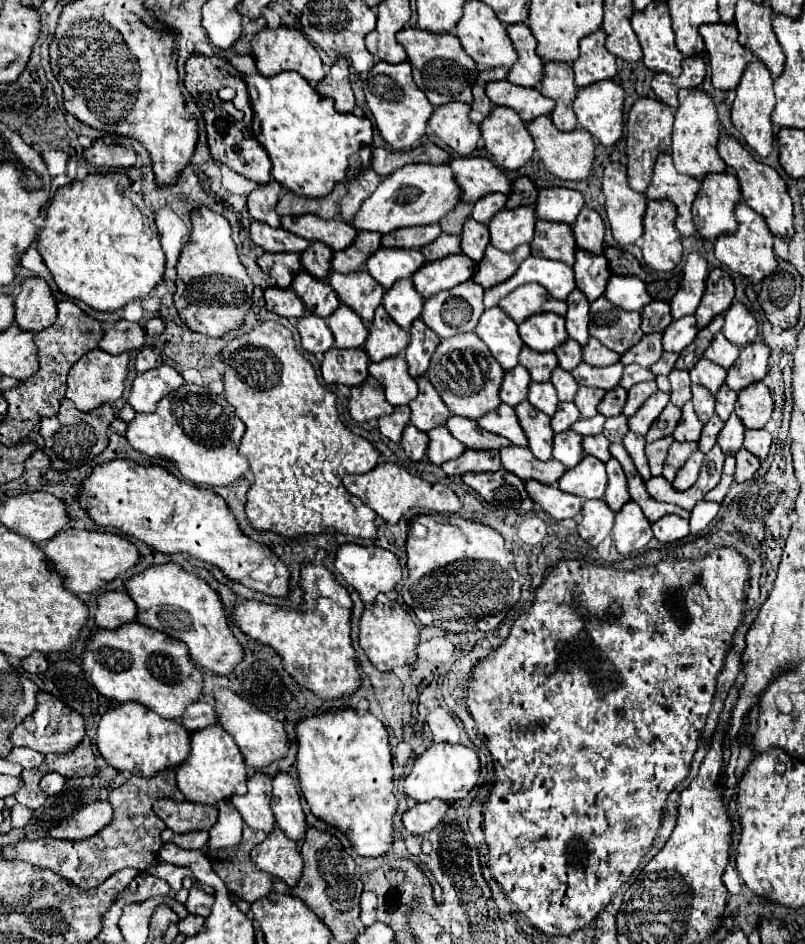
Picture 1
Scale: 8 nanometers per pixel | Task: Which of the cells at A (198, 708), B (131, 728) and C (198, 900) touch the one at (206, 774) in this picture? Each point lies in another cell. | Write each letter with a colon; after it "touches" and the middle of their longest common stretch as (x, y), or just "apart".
A: touches (205, 727)
B: touches (189, 752)
C: apart

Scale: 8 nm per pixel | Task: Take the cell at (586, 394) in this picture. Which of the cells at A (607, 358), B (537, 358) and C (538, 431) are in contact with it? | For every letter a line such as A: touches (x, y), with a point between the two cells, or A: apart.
A: apart
B: apart
C: apart

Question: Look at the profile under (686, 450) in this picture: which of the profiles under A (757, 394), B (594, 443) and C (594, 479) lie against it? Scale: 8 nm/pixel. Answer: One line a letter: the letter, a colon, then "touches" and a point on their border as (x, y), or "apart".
A: apart
B: apart
C: apart

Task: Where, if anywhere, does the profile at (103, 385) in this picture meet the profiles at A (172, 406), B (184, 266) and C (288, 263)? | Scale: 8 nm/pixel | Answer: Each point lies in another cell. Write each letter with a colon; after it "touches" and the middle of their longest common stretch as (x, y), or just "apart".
A: apart
B: apart
C: apart

